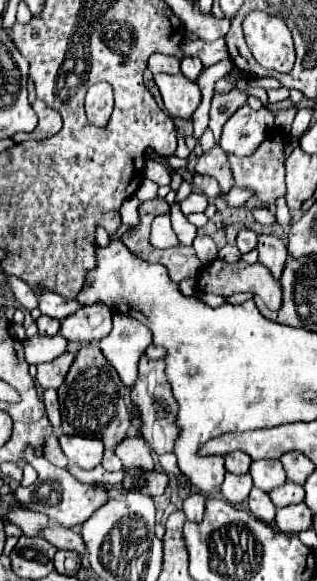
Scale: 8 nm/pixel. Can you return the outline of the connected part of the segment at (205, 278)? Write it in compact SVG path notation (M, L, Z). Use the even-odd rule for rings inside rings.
M216 259L202 269L198 277L198 287L204 293L214 293L224 297L248 291L260 295L262 301L274 311L278 311L278 307L282 305L282 287L272 277L270 269L264 267L262 263L248 265L242 259L236 263L226 263L222 259Z

